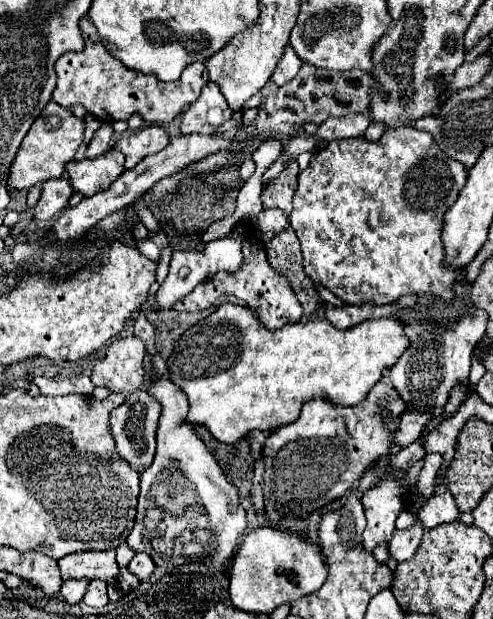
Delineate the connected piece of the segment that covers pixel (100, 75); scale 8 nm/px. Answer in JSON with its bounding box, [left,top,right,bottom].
[53,16,207,126]

